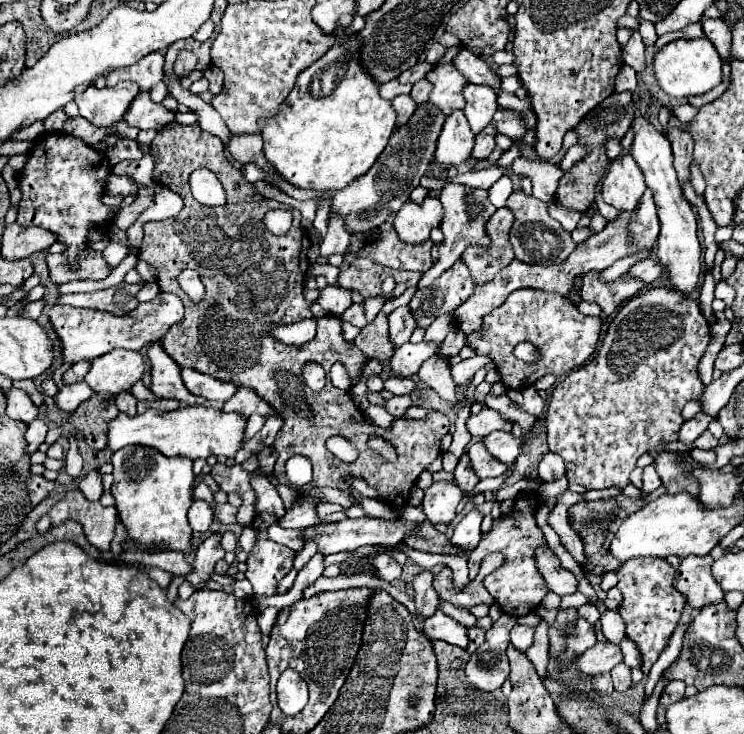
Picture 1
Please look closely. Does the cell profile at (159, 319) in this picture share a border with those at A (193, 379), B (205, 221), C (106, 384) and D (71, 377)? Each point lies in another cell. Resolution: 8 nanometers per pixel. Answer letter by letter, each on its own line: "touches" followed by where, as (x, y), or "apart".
A: apart
B: touches (183, 311)
C: touches (115, 349)
D: touches (82, 359)

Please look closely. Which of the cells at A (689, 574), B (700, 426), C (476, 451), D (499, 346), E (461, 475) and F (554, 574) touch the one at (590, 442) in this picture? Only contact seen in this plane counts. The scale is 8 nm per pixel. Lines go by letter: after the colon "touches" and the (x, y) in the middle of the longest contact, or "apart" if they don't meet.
A: apart
B: touches (679, 429)
C: apart
D: touches (576, 367)
E: apart
F: apart

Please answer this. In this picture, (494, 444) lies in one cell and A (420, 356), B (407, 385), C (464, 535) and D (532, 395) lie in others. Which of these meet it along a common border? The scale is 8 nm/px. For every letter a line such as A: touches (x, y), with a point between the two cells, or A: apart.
A: apart
B: apart
C: apart
D: apart

